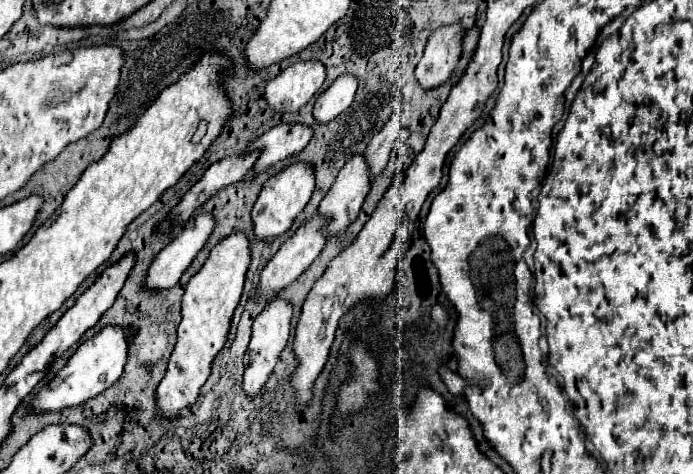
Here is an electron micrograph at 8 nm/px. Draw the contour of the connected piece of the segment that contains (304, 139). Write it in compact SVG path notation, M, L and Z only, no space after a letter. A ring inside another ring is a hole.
M292 122L292 124L278 124L264 132L260 138L256 138L252 144L248 144L248 150L262 150L260 158L256 160L252 172L262 172L268 166L276 164L278 160L284 160L296 152L300 152L312 138L314 130L310 126Z

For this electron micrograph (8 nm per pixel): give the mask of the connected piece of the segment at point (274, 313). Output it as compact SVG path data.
M276 296L272 302L266 304L266 308L256 316L254 324L252 324L252 340L250 340L250 346L244 354L244 366L246 366L246 372L244 372L244 390L250 394L250 398L258 396L264 382L268 380L270 372L274 370L276 362L278 362L278 356L282 352L282 348L286 346L288 338L290 338L290 322L292 322L292 302Z

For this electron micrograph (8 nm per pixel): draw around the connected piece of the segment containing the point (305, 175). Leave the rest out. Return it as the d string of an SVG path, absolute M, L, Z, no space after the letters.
M302 160L290 164L288 168L276 172L274 176L270 176L270 180L266 180L266 184L260 190L260 196L254 204L252 210L252 220L254 220L254 232L258 238L270 240L280 236L282 232L286 232L294 218L298 216L298 212L302 212L302 208L308 204L314 188L316 188L316 180L314 180L314 166L306 164Z

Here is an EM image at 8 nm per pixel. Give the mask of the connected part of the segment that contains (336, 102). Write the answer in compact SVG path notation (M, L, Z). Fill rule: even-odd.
M342 74L342 78L336 78L336 82L332 82L332 86L318 96L314 104L314 118L318 122L334 120L352 104L356 88L358 80L354 74Z

